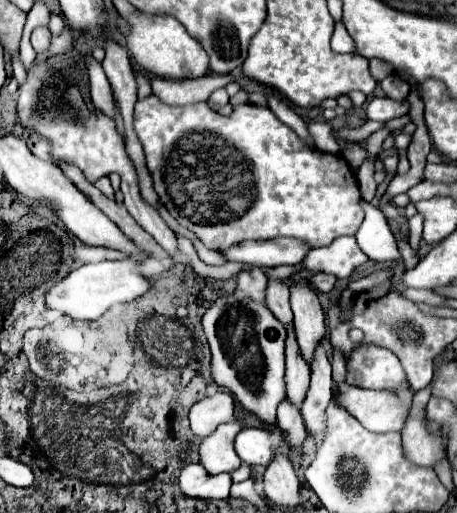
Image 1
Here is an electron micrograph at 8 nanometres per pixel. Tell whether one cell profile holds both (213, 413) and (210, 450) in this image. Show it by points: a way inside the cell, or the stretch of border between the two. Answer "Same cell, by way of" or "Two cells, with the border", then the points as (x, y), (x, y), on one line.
Two cells, with the border (202, 440), (205, 437), (209, 437), (211, 433), (214, 433), (215, 429), (217, 429), (219, 425), (230, 423), (231, 421), (234, 421), (234, 418)

